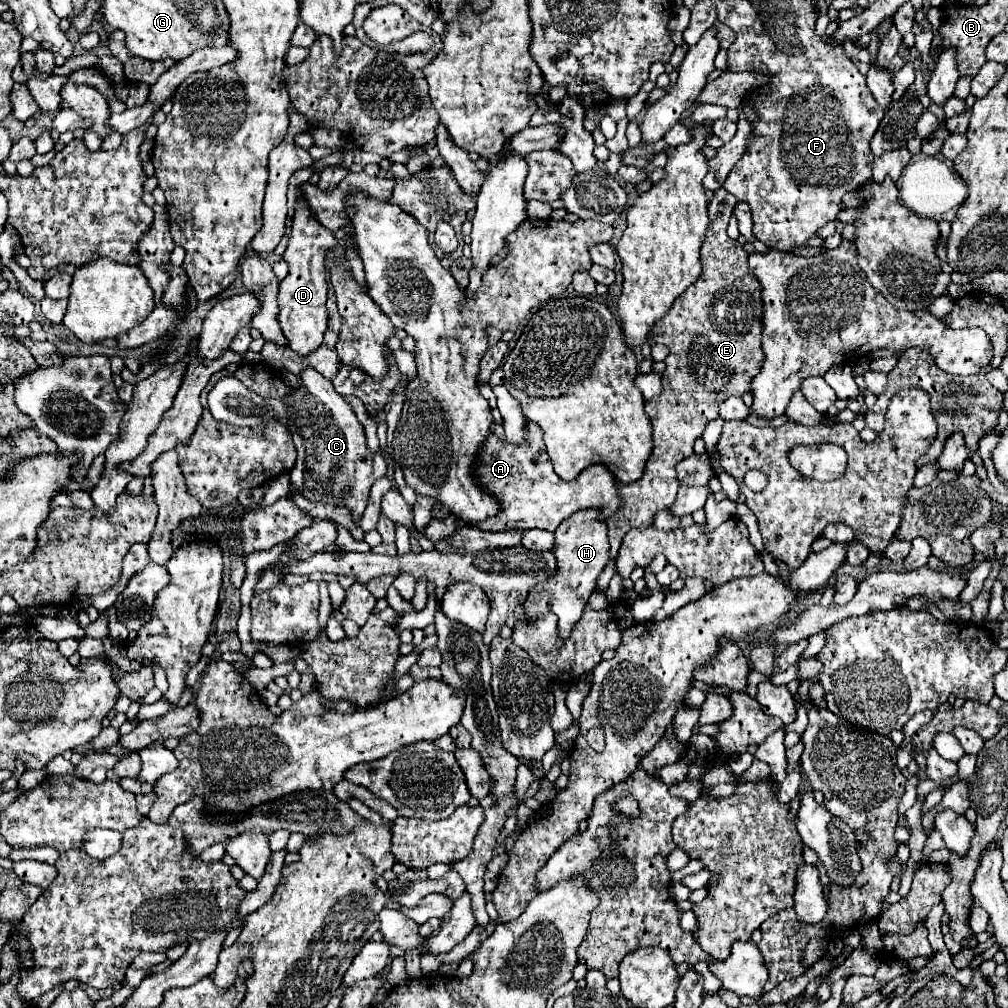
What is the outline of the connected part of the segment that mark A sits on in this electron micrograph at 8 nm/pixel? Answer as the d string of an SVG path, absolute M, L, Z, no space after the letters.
M527 421L527 443L523 447L511 447L507 441L499 441L493 433L487 437L483 451L479 453L479 463L475 469L479 483L485 485L501 503L501 511L495 517L477 523L477 527L487 531L507 531L507 529L545 529L555 531L561 521L569 519L573 513L587 507L601 507L603 517L611 517L621 507L621 495L615 475L607 465L591 465L577 479L563 481L551 465L545 451L543 431L539 425Z

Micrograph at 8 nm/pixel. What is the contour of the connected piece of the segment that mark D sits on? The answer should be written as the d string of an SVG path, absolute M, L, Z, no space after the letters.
M297 199L293 227L283 259L289 263L289 275L279 283L279 315L277 321L287 339L287 347L299 355L309 355L319 349L323 335L327 331L329 313L327 313L327 275L325 275L325 255L331 247L337 245L337 239L331 231L323 229L319 221L311 215L311 209L303 199Z

